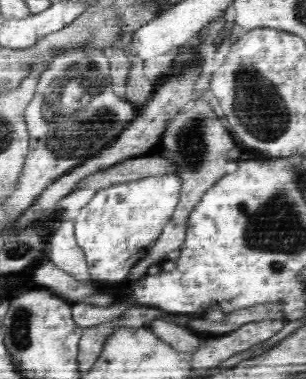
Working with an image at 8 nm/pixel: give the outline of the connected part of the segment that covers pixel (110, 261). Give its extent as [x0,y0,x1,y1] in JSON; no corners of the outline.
[74,173,182,285]

